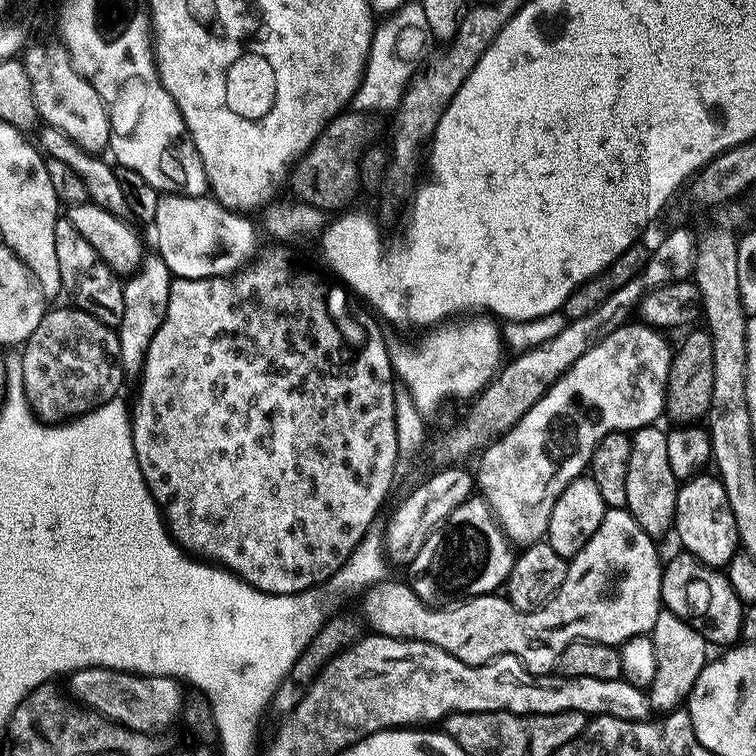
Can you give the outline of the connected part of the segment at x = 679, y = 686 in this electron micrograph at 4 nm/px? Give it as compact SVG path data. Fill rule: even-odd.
M661 610L658 622L654 622L650 633L652 640L652 656L656 659L656 669L652 672L652 688L650 687L650 704L653 709L661 708L667 714L679 709L687 701L694 690L694 682L698 682L698 674L702 674L704 665L710 659L710 645L707 640L694 630L678 614Z

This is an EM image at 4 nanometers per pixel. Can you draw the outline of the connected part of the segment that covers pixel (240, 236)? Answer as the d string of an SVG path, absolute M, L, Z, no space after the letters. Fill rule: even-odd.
M208 194L191 197L161 195L154 221L155 251L164 259L173 277L231 277L239 273L256 252L258 228L244 216L247 215L224 207Z

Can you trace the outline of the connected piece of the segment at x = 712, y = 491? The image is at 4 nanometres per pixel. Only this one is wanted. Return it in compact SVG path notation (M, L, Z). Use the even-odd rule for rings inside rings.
M701 474L685 480L676 489L676 519L674 536L680 539L679 547L698 558L706 567L727 569L740 548L738 526L734 526L734 510L730 510L730 498L715 475Z

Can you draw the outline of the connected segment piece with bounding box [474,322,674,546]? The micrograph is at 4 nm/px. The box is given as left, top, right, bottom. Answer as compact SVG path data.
M643 322L623 324L618 330L614 330L606 338L602 338L593 348L586 350L586 354L582 354L582 358L578 358L574 362L574 366L570 366L570 370L563 372L554 383L548 385L548 393L538 402L534 402L534 406L530 406L530 410L526 410L526 414L522 414L522 418L518 423L501 440L495 440L491 446L484 449L479 457L479 460L481 459L480 469L475 469L474 472L474 480L478 485L479 495L483 496L484 501L492 508L492 515L495 516L497 524L504 529L504 535L508 537L513 545L539 544L547 537L550 514L554 514L554 502L558 502L562 490L566 490L566 486L570 486L570 482L574 482L579 476L585 475L586 469L592 463L592 455L598 446L598 442L602 442L602 438L606 438L606 434L611 432L631 434L638 428L655 425L659 421L656 419L665 415L668 375L670 374L674 348L672 344L671 346L668 345L668 340L664 336L667 335L663 331L654 329Z

